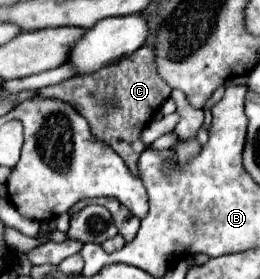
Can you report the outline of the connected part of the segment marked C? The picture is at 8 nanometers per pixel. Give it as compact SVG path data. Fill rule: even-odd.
M148 46L138 48L130 56L124 56L122 60L108 64L100 68L98 72L86 74L86 76L74 76L60 84L40 88L38 94L44 98L58 98L68 104L72 104L88 122L92 128L92 134L100 140L104 140L126 164L136 164L140 154L144 152L144 144L140 142L142 128L152 120L154 112L160 110L160 104L170 96L172 88L158 76L154 66L154 50ZM116 98L120 108L112 110L104 106L104 100Z

